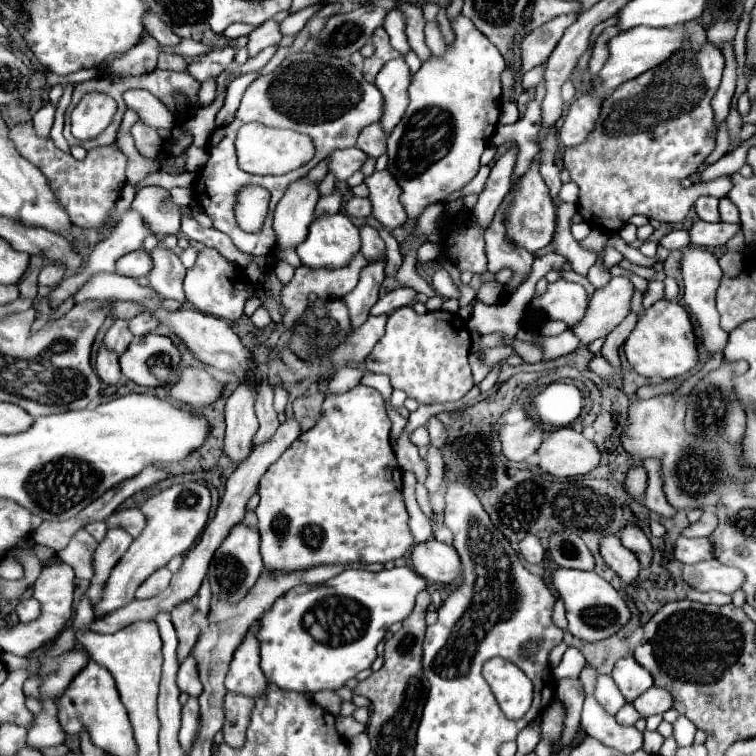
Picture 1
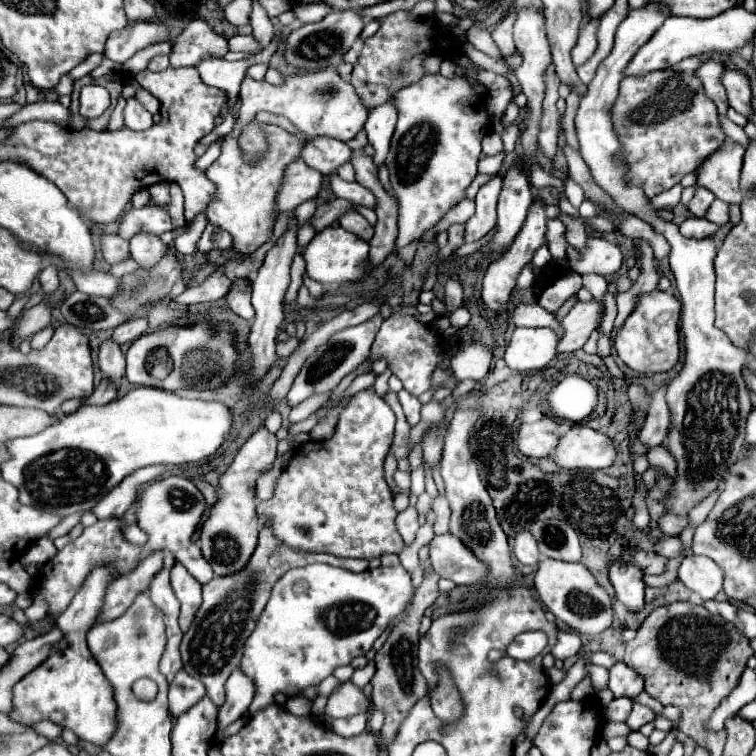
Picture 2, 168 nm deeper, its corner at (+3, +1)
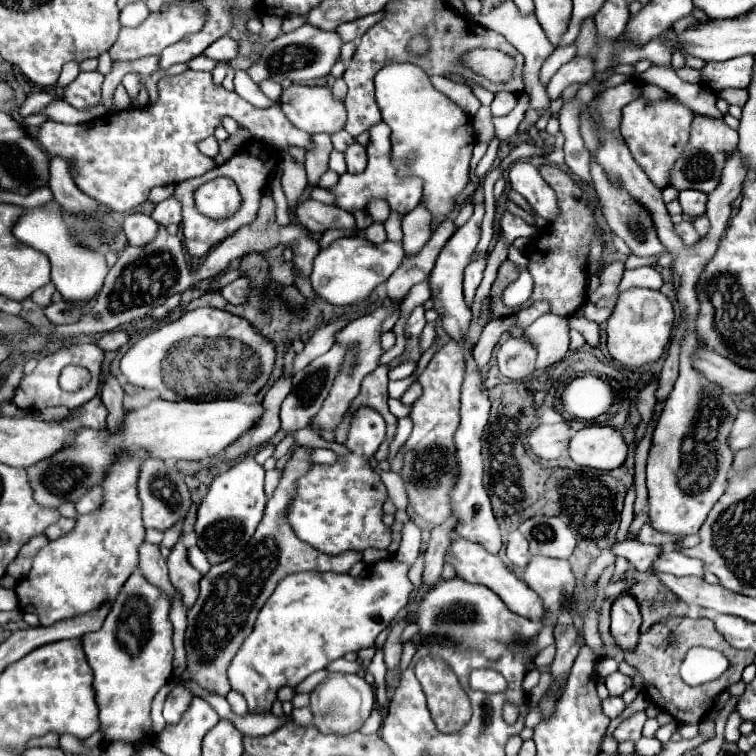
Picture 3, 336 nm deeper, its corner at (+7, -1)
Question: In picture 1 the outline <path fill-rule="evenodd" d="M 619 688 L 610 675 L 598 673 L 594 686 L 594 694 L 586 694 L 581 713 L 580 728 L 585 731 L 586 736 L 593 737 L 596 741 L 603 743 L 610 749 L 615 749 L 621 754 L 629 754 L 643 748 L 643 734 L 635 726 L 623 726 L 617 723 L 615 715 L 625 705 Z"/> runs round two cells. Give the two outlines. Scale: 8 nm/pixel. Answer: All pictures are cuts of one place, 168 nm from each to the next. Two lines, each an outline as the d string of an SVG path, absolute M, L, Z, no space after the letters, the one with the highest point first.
M598 673L594 686L595 700L602 705L607 713L615 716L617 711L625 705L626 699L623 698L619 688L616 688L615 682L610 675Z
M586 694L580 720L580 728L586 736L621 754L634 753L643 748L643 734L635 726L617 723L615 716L607 713L595 700L594 694Z

